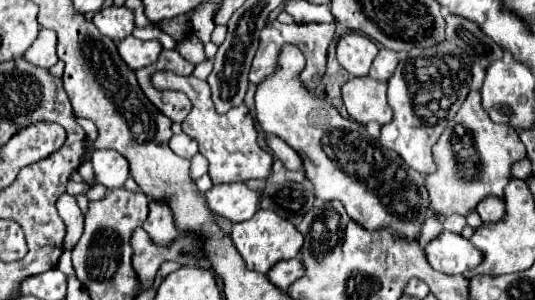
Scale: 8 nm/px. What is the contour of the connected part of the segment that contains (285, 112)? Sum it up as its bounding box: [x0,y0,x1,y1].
[256,48,428,238]

